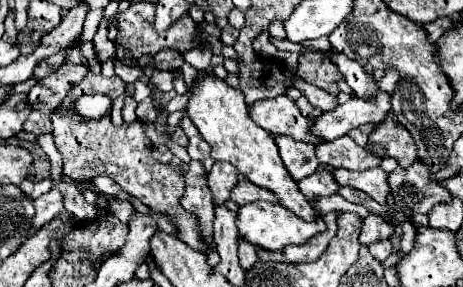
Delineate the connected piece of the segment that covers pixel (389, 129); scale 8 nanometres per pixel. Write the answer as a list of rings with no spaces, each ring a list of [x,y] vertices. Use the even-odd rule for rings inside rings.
[[[386,118],[384,122],[380,122],[376,126],[376,130],[370,134],[368,142],[380,144],[390,158],[398,160],[398,164],[402,168],[408,168],[418,158],[410,132],[404,130],[404,126],[400,126],[396,120],[390,122],[390,118]]]

